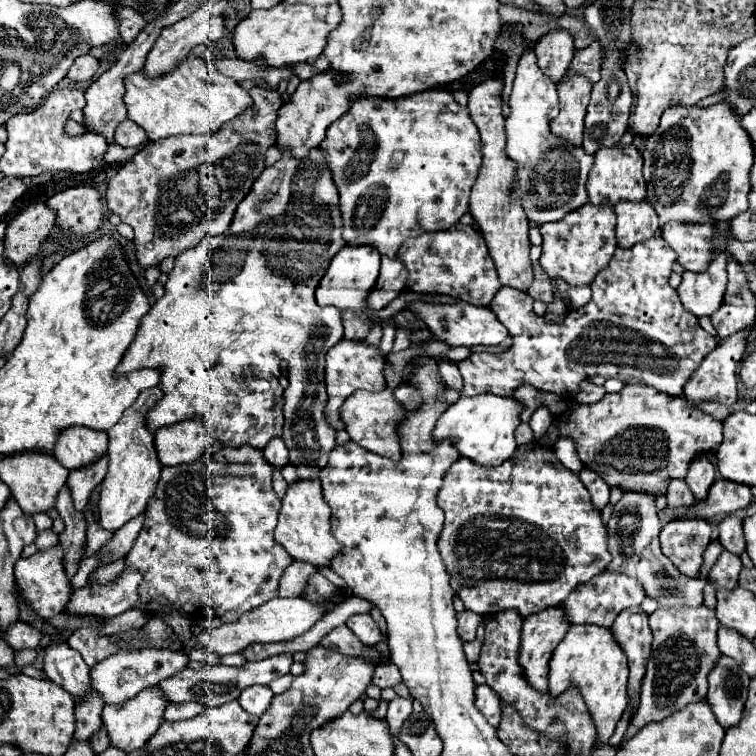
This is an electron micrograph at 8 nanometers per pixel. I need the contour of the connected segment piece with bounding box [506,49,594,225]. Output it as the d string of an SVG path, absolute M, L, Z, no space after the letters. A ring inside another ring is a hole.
M532 49L518 61L514 89L508 103L510 115L506 117L506 153L510 159L518 161L520 185L516 193L522 197L526 217L536 225L560 221L568 211L574 211L586 203L586 181L590 167L594 165L594 157L582 147L574 147L550 133L548 121L558 115L556 83L542 73Z

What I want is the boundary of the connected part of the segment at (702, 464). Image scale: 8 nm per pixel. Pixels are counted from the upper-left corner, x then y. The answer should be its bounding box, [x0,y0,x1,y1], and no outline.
[686,455,714,497]

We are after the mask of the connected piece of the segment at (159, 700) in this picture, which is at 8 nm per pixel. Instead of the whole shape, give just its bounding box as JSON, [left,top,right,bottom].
[102,687,168,753]

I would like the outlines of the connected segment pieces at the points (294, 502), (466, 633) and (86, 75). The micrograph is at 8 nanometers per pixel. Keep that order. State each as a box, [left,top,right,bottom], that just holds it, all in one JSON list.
[[276,479,342,565],[456,611,482,641],[68,55,98,81]]

